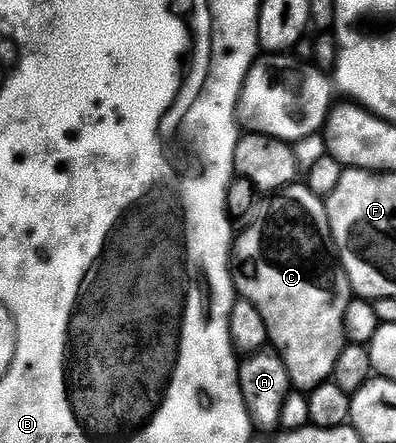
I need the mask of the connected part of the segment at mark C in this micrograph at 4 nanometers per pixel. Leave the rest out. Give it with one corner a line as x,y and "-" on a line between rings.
306,185
284,187
270,196
271,204
260,219
252,218
243,232
238,232
233,243
233,274
235,290
261,312
270,346
285,361
292,388
309,393
317,385
334,376
337,357
345,346
345,309
353,298
351,282
343,271
343,264
331,239
331,226
326,202
314,195

